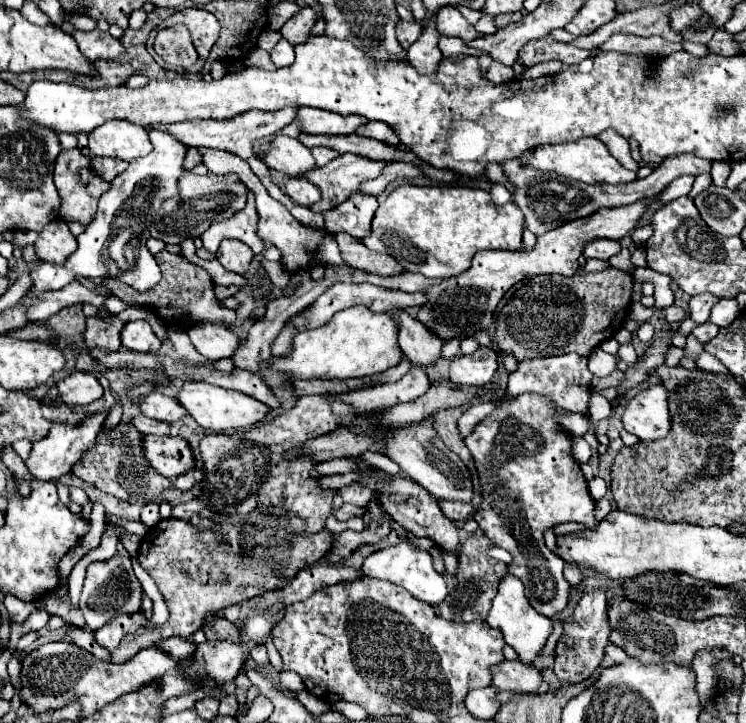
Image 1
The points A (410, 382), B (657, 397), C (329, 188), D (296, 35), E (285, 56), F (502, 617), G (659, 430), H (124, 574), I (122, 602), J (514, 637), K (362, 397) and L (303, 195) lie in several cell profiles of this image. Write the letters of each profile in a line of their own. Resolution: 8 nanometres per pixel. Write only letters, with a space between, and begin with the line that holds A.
A K
B G
C
D
E
F J
H I
L

